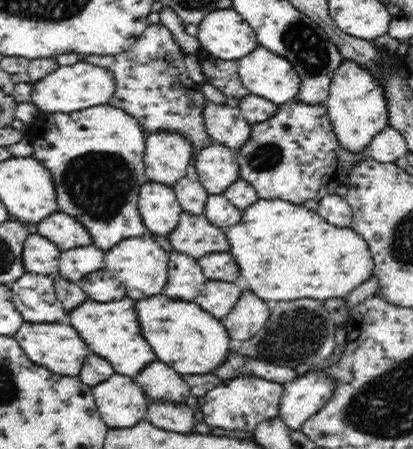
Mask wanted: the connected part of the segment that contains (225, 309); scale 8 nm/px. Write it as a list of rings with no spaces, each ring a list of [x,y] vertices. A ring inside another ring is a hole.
[[[208,280],[194,301],[215,318],[224,319],[239,300],[241,292],[243,290],[237,284]]]

